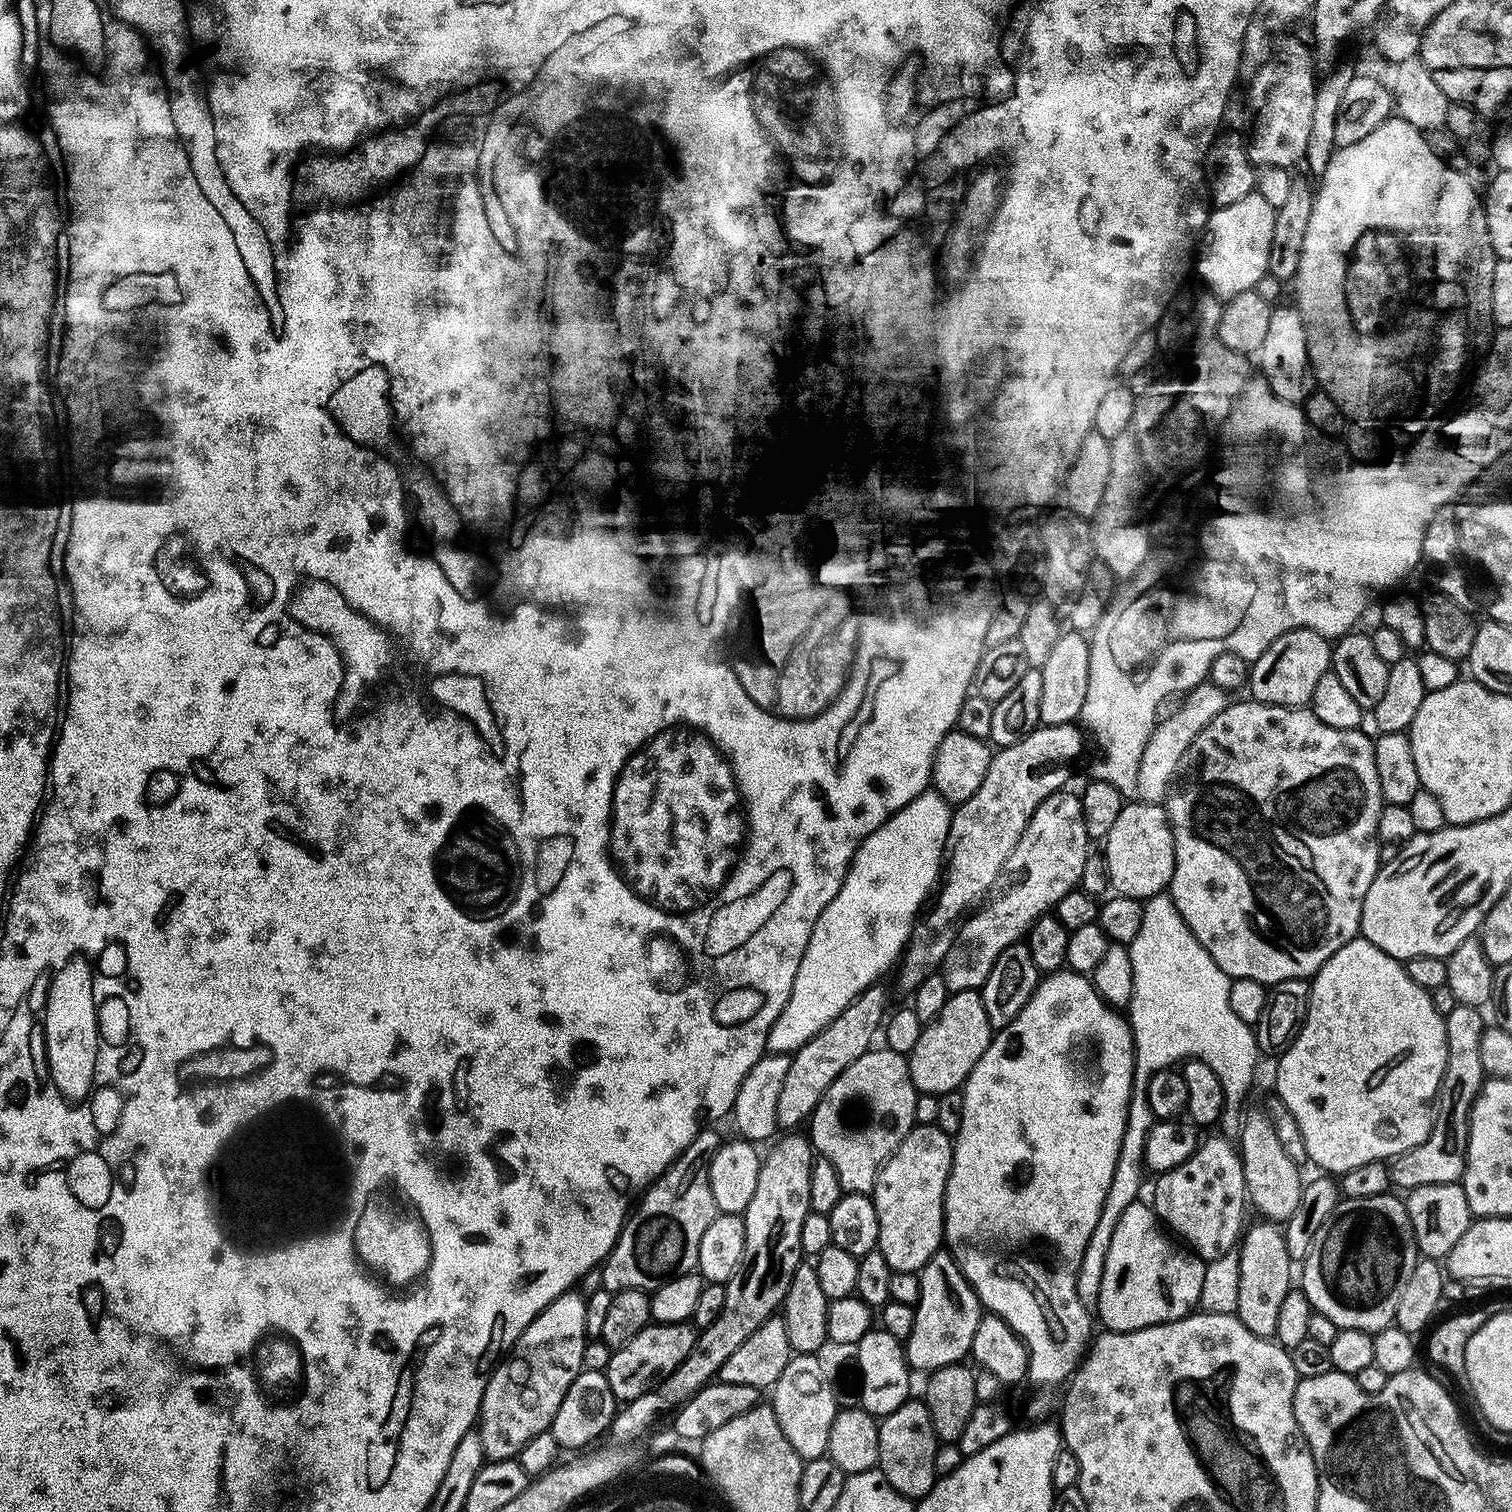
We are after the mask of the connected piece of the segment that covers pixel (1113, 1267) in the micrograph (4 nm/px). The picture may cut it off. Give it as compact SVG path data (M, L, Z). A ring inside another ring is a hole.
M1137 1202L1122 1210L1122 1218L1114 1226L1114 1238L1110 1238L1110 1250L1106 1250L1102 1290L1095 1307L1099 1323L1101 1320L1107 1331L1133 1332L1192 1315L1200 1303L1206 1264L1199 1256L1183 1247L1175 1248L1171 1242L1147 1203Z

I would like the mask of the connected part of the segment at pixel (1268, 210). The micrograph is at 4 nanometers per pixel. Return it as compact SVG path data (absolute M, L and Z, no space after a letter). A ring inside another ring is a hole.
M1258 191L1238 198L1238 202L1230 202L1230 206L1216 206L1209 211L1200 253L1198 248L1194 256L1194 268L1196 264L1197 274L1212 287L1211 295L1226 301L1234 294L1242 294L1242 290L1256 288L1259 280L1265 279L1275 217L1276 209Z

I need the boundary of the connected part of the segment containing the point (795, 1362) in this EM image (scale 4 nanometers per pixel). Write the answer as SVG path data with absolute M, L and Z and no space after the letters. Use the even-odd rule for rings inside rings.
M795 1353L788 1360L771 1390L770 1406L787 1440L804 1461L817 1460L827 1453L830 1429L838 1411L830 1374L823 1370L815 1353Z

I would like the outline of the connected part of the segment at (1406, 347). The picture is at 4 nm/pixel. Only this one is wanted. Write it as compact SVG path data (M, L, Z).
M1389 118L1382 122L1382 126L1378 126L1378 130L1374 130L1374 134L1366 134L1362 142L1336 148L1329 159L1329 165L1319 177L1320 188L1318 184L1314 192L1316 201L1310 214L1310 226L1306 226L1306 238L1302 242L1300 261L1294 277L1294 307L1300 312L1304 323L1308 360L1315 383L1326 394L1330 394L1330 398L1334 398L1345 417L1372 418L1368 416L1388 416L1391 412L1400 411L1403 413L1408 410L1403 408L1410 407L1415 400L1424 400L1427 396L1436 396L1439 392L1446 391L1468 360L1468 347L1472 344L1472 335L1480 320L1480 307L1483 304L1485 307L1492 298L1492 271L1497 257L1492 251L1481 197L1478 192L1476 196L1471 182L1448 164L1451 163L1436 155L1425 133L1419 128L1410 126L1410 122L1405 120Z

